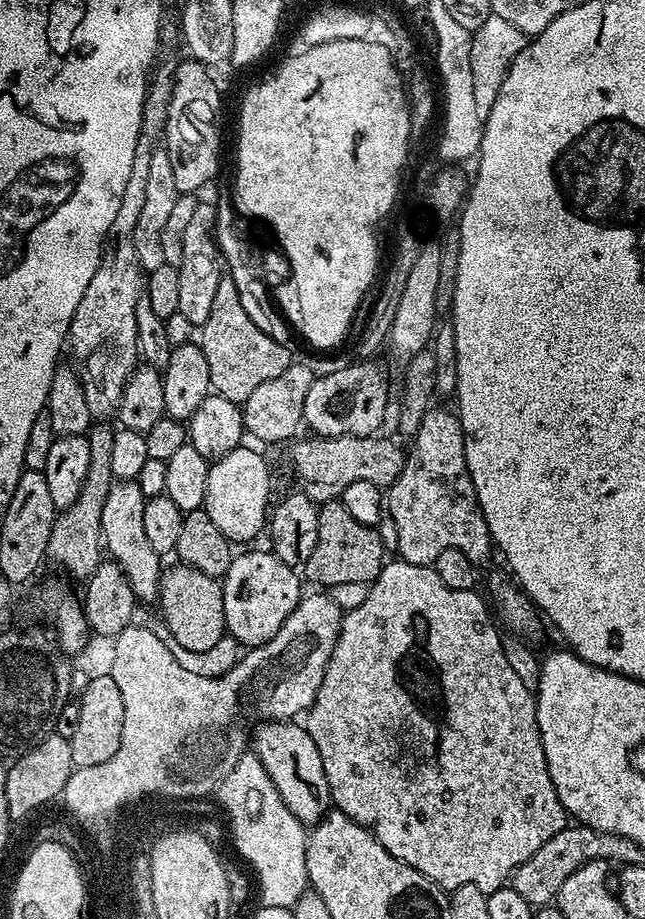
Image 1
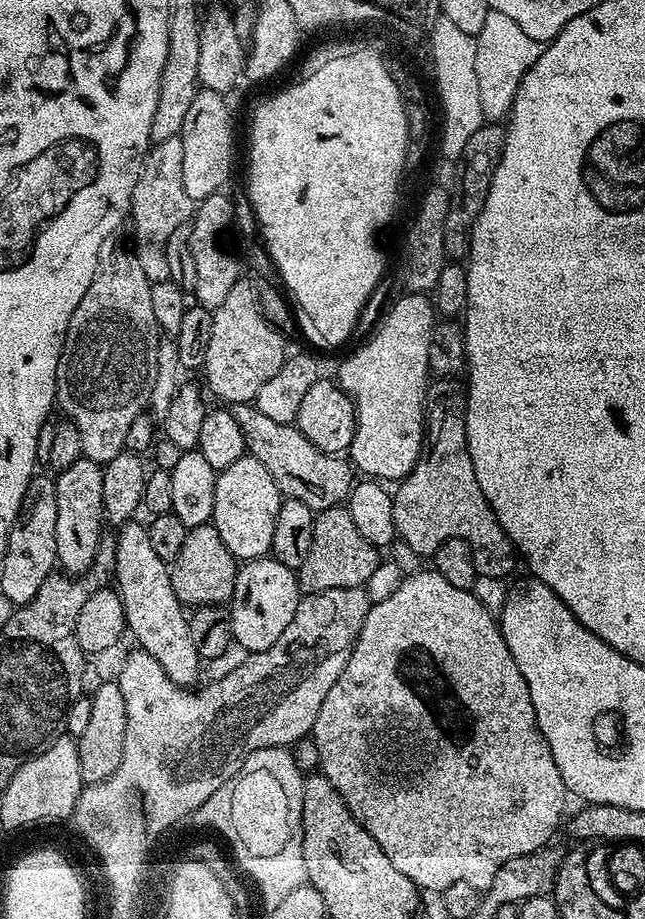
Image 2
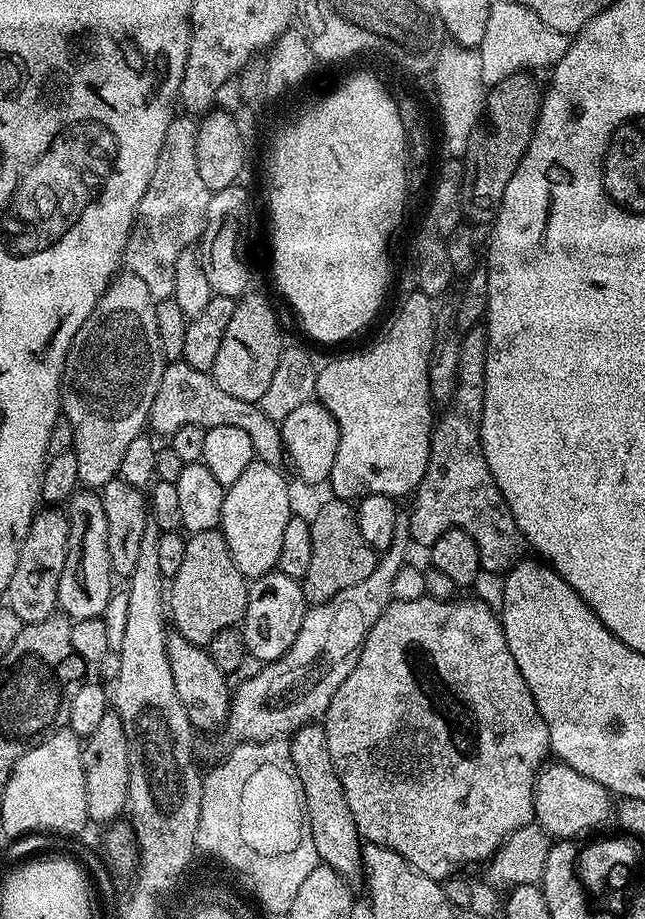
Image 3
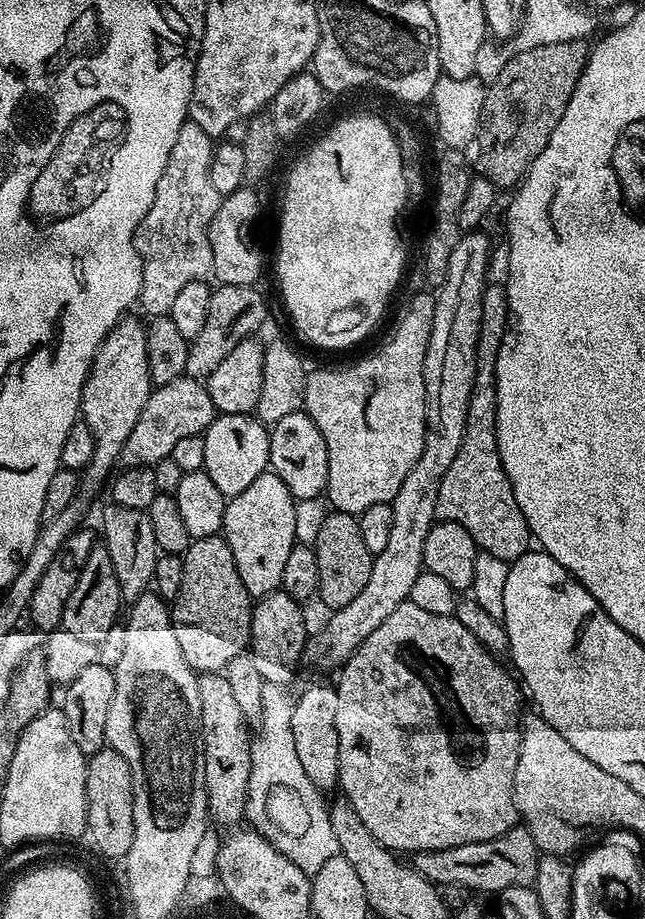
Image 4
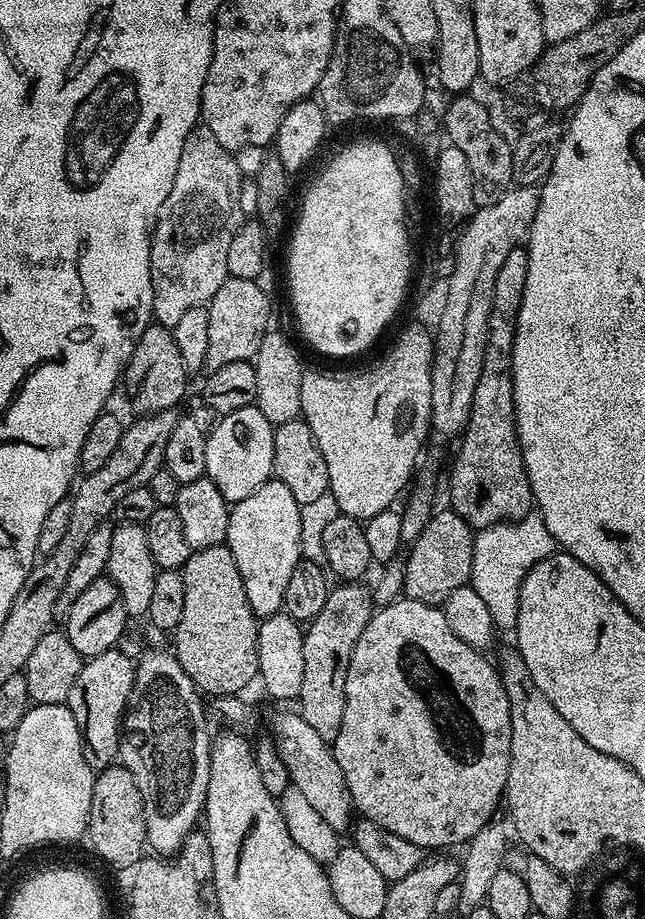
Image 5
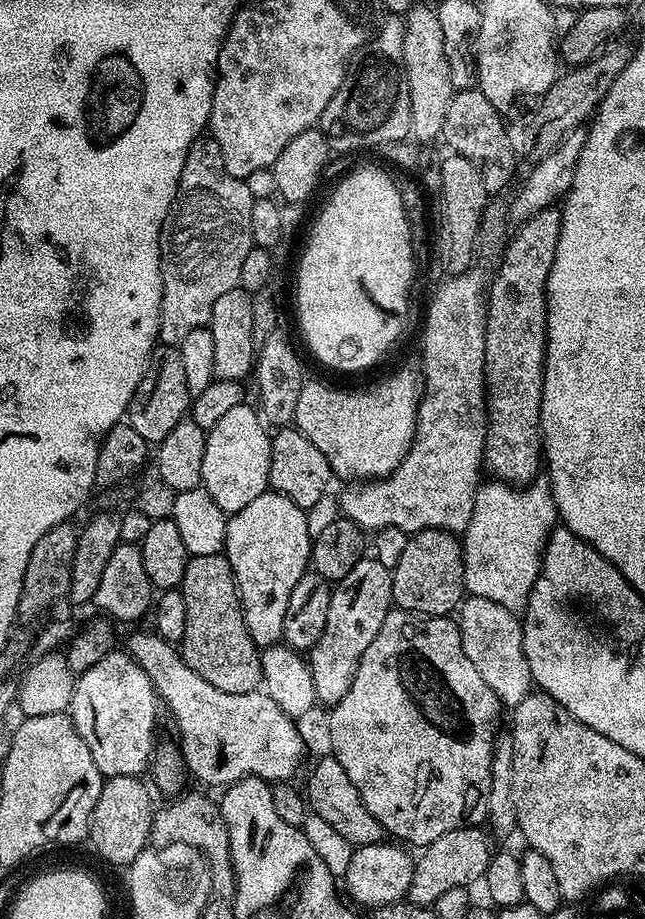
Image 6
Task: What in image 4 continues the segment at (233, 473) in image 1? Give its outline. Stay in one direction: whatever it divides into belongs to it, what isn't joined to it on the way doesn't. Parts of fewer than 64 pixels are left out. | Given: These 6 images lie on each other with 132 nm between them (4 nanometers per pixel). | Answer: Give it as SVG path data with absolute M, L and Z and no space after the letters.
M269 470L263 472L242 494L231 497L224 506L222 535L234 554L234 566L238 566L238 578L253 598L268 596L282 585L282 569L290 550L298 543L296 536L297 501L293 500L286 482Z

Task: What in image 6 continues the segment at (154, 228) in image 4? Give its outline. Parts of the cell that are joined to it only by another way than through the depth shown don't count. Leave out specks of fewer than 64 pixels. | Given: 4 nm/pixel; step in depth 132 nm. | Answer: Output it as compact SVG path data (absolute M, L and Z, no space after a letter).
M211 138L195 140L186 154L176 197L160 231L160 273L164 291L158 337L161 345L179 346L182 338L186 338L192 331L209 327L214 302L218 302L226 290L234 290L239 285L242 262L254 247L250 234L252 202L253 196L245 181L234 178L226 170L218 142Z

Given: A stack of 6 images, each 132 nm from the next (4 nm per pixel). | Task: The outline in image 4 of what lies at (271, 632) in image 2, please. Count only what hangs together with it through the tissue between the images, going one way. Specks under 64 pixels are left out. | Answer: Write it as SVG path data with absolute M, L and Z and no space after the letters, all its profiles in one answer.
M282 590L261 596L255 601L250 651L265 684L287 686L300 664L300 655L305 655L310 631L304 625L304 612L300 608L303 608L301 601L290 598Z

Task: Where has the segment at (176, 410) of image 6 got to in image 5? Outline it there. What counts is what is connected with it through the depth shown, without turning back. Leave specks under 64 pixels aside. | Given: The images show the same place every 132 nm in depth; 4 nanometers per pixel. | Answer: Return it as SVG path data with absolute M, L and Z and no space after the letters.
M155 322L149 324L142 338L138 338L128 366L122 373L122 388L128 391L128 400L136 411L135 415L143 418L173 411L188 388L188 380L190 374L186 366L182 366L182 353L178 350L178 342L174 342L172 329Z

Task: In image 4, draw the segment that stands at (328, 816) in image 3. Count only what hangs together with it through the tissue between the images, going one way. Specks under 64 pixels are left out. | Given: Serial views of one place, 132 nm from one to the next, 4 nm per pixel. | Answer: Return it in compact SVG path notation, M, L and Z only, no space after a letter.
M312 684L292 704L290 726L294 730L294 750L306 770L306 778L321 790L335 789L340 778L338 758L338 730L334 722L334 710L338 710L338 694L329 684Z

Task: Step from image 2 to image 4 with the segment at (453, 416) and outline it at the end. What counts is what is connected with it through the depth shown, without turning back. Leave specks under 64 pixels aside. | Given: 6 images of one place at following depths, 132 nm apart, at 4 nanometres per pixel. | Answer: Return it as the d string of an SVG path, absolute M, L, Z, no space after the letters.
M489 283L482 294L482 326L476 343L476 377L470 394L470 406L466 410L466 434L450 470L438 486L436 503L437 521L458 522L470 530L480 552L494 554L494 558L517 560L530 551L532 531L514 498L510 478L502 466L496 441L496 359L498 350L508 333L508 290L503 283Z

